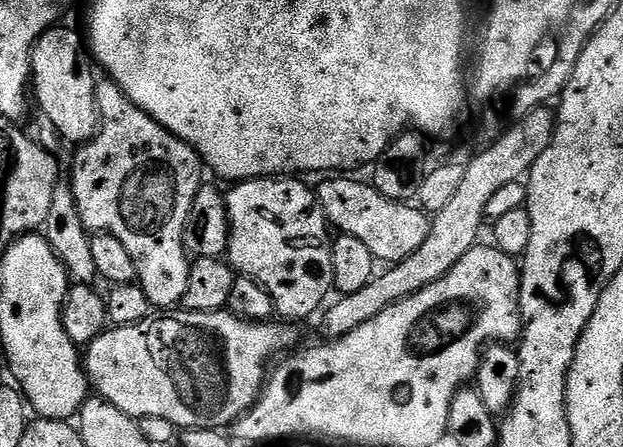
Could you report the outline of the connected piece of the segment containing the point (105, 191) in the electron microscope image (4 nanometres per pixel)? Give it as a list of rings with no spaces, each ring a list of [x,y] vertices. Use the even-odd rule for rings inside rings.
[[[109,78],[99,79],[97,86],[96,98],[98,99],[98,110],[100,113],[98,133],[75,151],[78,153],[74,156],[74,169],[68,173],[72,194],[76,194],[76,206],[80,206],[80,218],[84,222],[86,229],[94,234],[115,236],[124,246],[124,250],[128,250],[128,254],[138,271],[137,283],[141,284],[142,289],[148,294],[151,305],[155,309],[162,308],[158,310],[170,310],[175,306],[181,305],[184,298],[184,290],[188,290],[188,278],[190,277],[192,260],[184,246],[184,226],[188,222],[188,214],[192,210],[192,202],[196,198],[199,188],[204,183],[204,177],[202,177],[204,165],[194,153],[192,146],[188,146],[180,138],[176,138],[176,134],[172,134],[164,126],[160,126],[160,122],[156,122],[147,112],[140,110],[140,106],[132,103],[124,94],[124,90],[120,90],[120,86],[114,83],[113,80]]]

